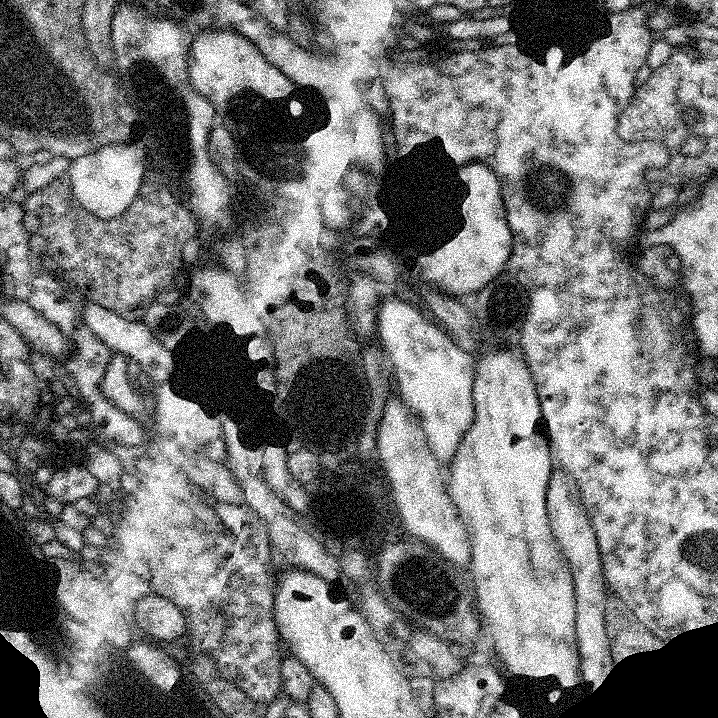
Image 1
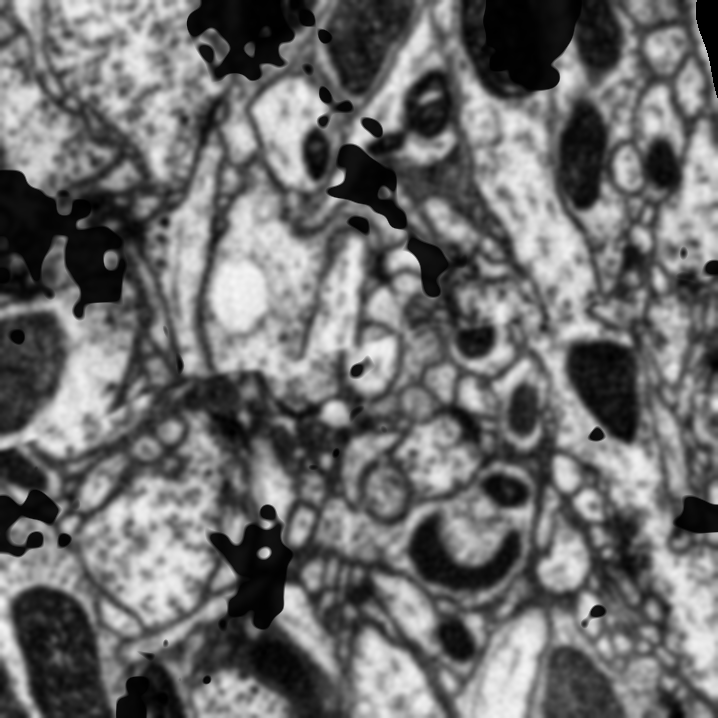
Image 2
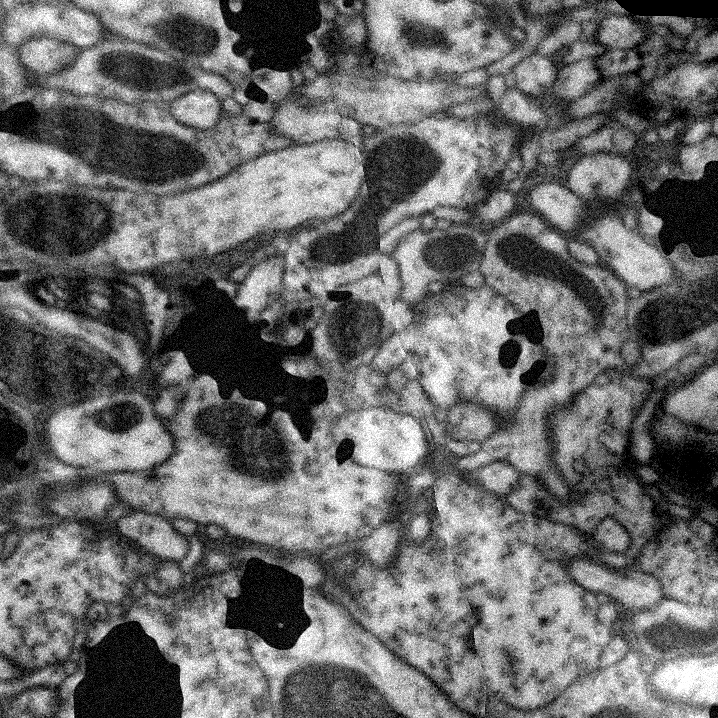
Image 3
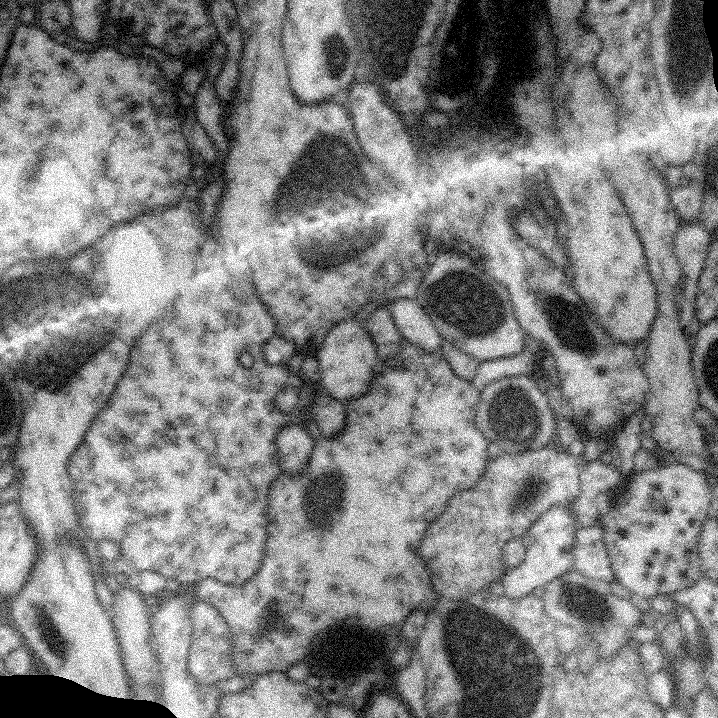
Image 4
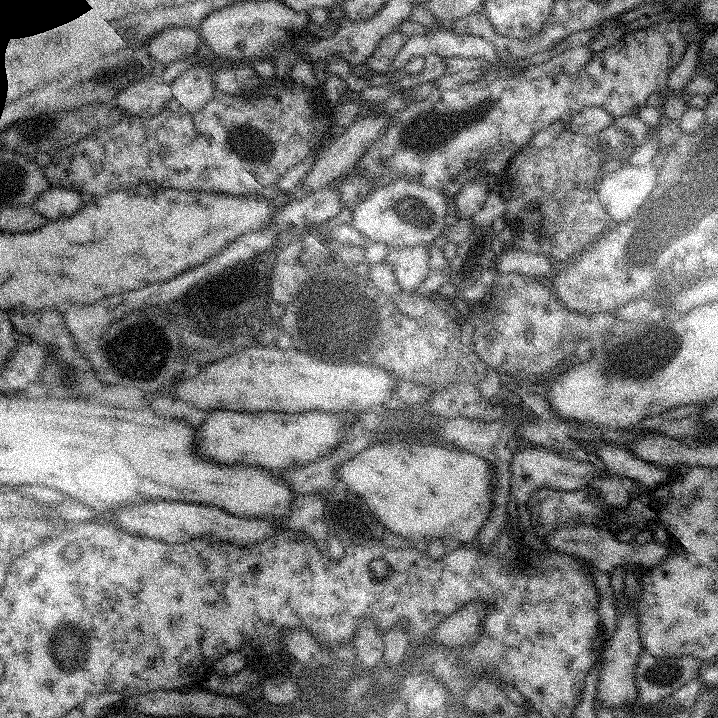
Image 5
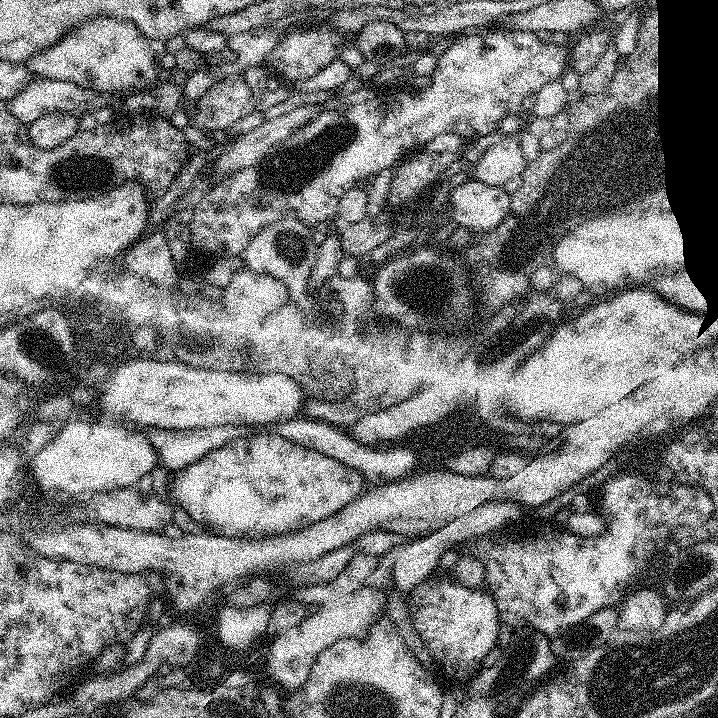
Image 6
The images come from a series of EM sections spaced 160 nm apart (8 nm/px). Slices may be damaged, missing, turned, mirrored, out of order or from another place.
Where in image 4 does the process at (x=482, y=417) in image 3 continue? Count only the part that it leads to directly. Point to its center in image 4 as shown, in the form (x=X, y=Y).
(x=328, y=413)

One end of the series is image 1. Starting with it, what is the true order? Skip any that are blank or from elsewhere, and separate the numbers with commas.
1, 5, 6, 2, 3, 4

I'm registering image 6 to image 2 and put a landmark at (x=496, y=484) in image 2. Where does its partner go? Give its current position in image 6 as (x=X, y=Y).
(x=394, y=276)

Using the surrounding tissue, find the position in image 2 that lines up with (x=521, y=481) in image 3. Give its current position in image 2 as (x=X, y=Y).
(x=301, y=528)

